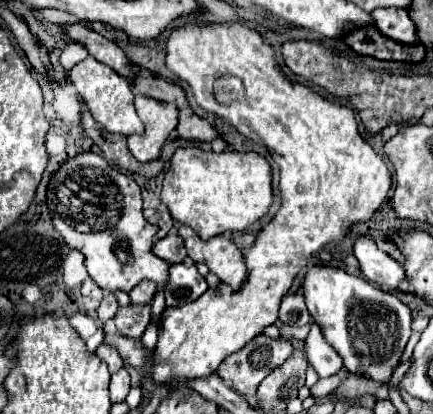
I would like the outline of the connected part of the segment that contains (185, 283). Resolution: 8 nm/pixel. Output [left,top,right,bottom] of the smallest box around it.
[166,264,208,306]

